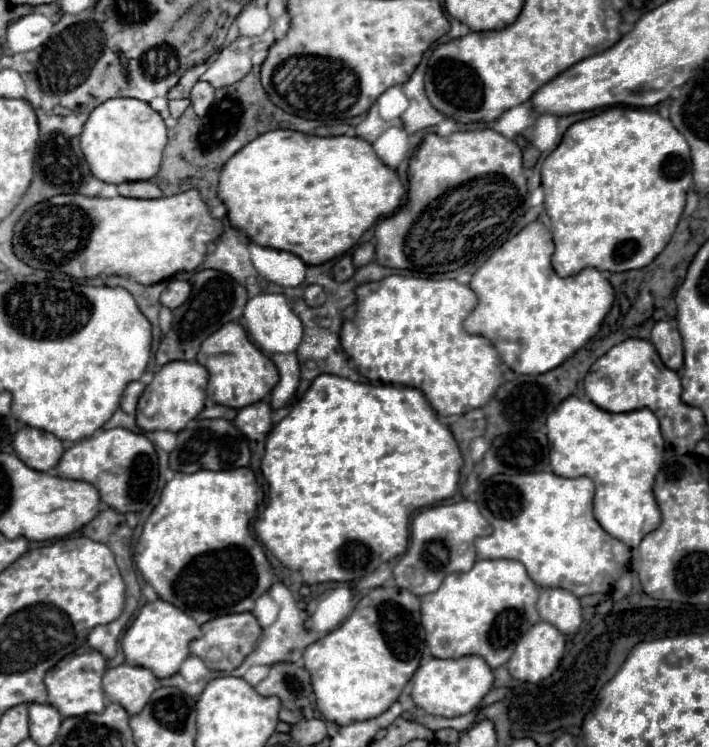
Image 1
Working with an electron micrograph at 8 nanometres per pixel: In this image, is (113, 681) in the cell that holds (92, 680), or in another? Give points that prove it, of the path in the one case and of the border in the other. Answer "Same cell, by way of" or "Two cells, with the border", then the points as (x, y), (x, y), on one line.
Two cells, with the border (107, 671), (105, 672), (104, 678), (102, 679), (102, 687), (105, 693), (105, 698), (107, 698), (108, 703)

